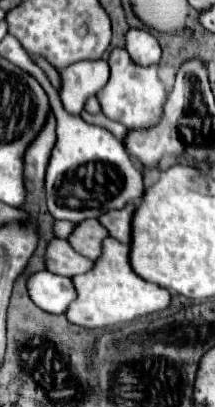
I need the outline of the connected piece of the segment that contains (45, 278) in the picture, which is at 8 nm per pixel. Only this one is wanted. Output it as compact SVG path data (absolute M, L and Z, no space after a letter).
M37 271L27 277L27 289L31 301L47 313L65 313L75 299L75 287L71 279L55 275L51 271Z

